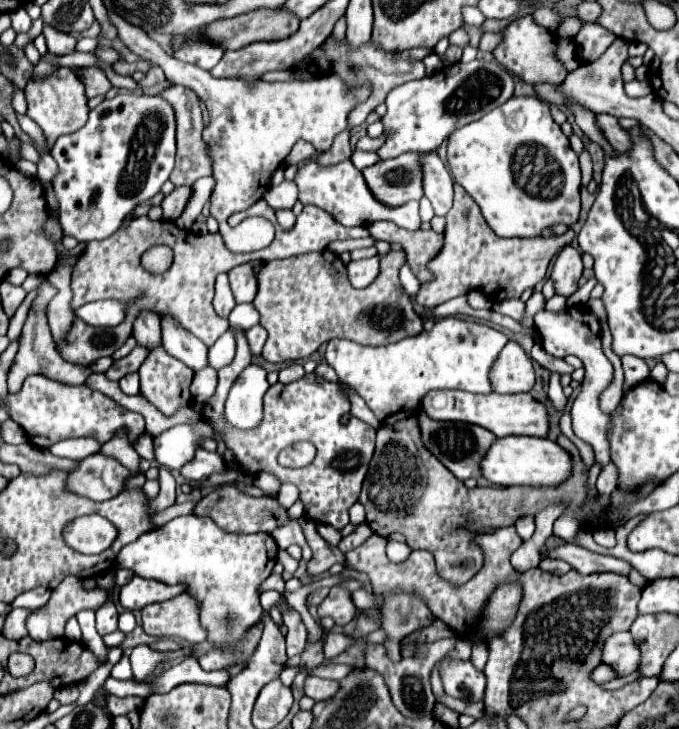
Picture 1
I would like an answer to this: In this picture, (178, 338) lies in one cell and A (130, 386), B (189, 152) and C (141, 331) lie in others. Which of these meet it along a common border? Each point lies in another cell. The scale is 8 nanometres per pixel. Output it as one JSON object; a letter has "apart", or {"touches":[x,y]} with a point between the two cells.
{"A":"apart","B":"apart","C":{"touches":[160,330]}}

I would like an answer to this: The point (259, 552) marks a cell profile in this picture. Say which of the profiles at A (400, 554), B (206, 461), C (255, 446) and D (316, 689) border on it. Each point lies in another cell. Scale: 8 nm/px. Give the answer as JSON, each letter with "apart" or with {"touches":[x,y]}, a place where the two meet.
{"A":"apart","B":"apart","C":"apart","D":"apart"}

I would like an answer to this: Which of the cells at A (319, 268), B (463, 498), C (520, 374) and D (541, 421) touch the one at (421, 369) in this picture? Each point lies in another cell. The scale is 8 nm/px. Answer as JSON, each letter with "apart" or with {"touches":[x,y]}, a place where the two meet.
{"A":{"touches":[374,345]},"B":{"touches":[397,422]},"C":{"touches":[493,364]},"D":{"touches":[453,389]}}

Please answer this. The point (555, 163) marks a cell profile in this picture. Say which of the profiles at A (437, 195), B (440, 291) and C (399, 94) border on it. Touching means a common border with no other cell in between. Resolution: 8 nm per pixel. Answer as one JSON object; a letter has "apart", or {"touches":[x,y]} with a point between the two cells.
{"A":{"touches":[450,174]},"B":{"touches":[485,219]},"C":{"touches":[480,117]}}

